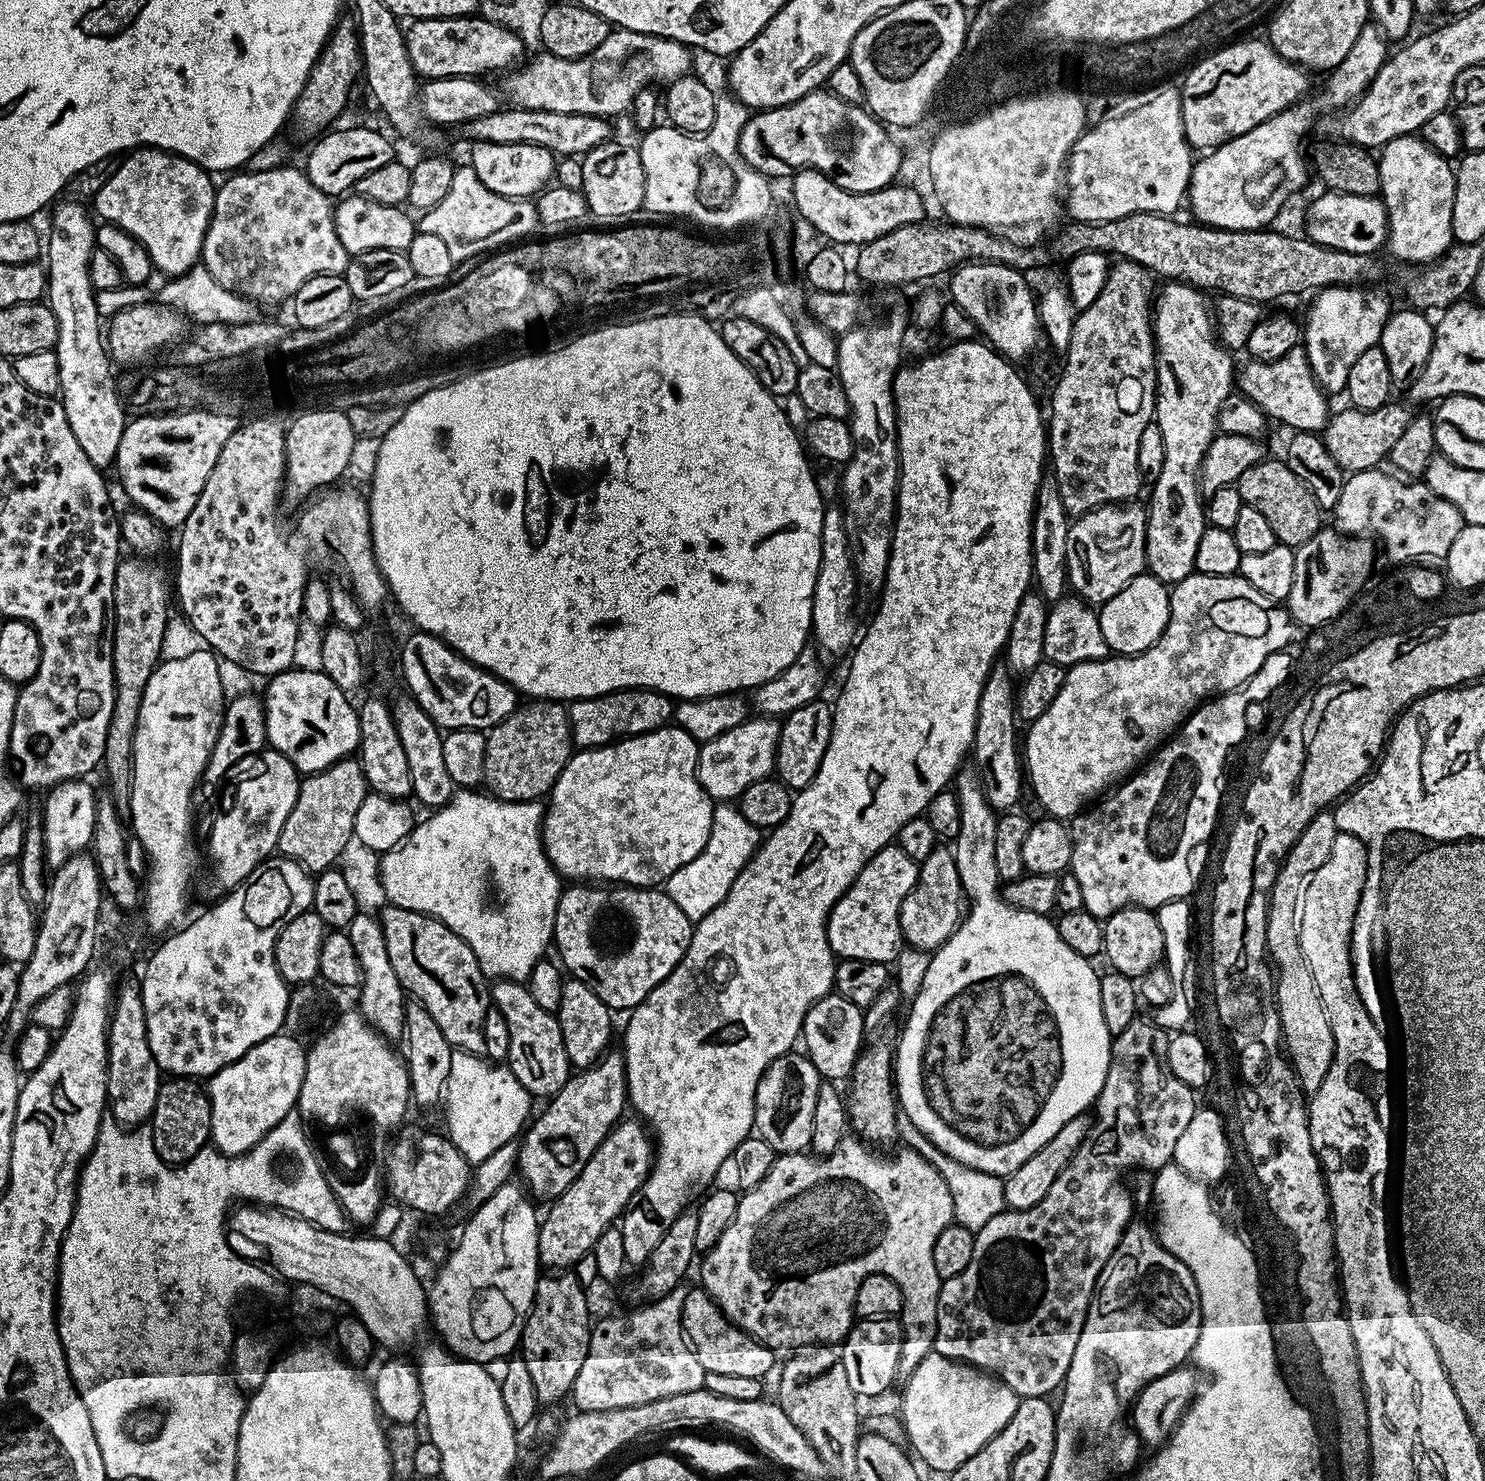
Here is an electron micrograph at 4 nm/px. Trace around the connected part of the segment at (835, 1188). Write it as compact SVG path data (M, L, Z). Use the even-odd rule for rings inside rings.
M848 1134L828 1156L817 1158L815 1155L804 1152L777 1155L776 1161L772 1163L770 1174L766 1174L766 1178L762 1178L762 1182L758 1182L758 1186L754 1186L750 1191L740 1196L734 1220L730 1222L730 1226L726 1226L726 1230L722 1230L722 1238L718 1238L716 1245L703 1253L702 1259L699 1261L699 1264L701 1263L701 1281L699 1280L699 1283L708 1293L710 1299L720 1307L720 1313L731 1324L737 1324L748 1336L753 1336L768 1348L779 1350L781 1353L783 1353L782 1351L786 1352L784 1354L791 1353L791 1348L805 1347L804 1349L807 1349L809 1346L834 1346L845 1339L853 1326L856 1318L856 1295L862 1278L866 1278L871 1272L886 1274L890 1278L894 1278L894 1282L898 1282L898 1286L902 1290L902 1298L904 1299L902 1368L905 1373L913 1372L918 1366L918 1362L922 1362L922 1358L926 1358L934 1351L938 1298L942 1283L938 1270L934 1270L934 1246L938 1242L938 1234L942 1234L942 1230L946 1230L946 1226L953 1223L954 1213L950 1190L946 1186L942 1174L938 1174L938 1170L934 1170L934 1166L930 1166L930 1162L926 1162L926 1158L922 1158L922 1154L905 1147L901 1147L899 1151L887 1160L886 1157L879 1156L876 1153L879 1151L873 1150L865 1141L855 1135Z

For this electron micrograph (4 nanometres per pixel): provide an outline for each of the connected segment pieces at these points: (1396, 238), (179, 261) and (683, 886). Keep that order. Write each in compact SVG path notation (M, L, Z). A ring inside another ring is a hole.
M1419 135L1399 136L1379 149L1380 196L1388 209L1387 251L1392 251L1396 260L1408 266L1425 266L1440 259L1454 243L1452 239L1452 219L1454 218L1454 190L1456 174L1453 165L1445 157L1439 156Z
M137 148L119 161L114 176L98 190L94 199L95 215L100 215L103 223L118 226L134 237L152 259L152 267L157 273L165 272L163 275L168 278L181 276L197 267L201 259L200 251L216 201L217 185L212 184L211 179L213 177L205 169L184 156L164 152L161 148Z
M717 803L712 809L712 829L710 838L706 838L706 846L702 846L698 858L690 858L690 862L686 862L686 866L682 866L678 870L674 870L674 874L670 874L670 878L665 880L662 885L663 891L668 893L668 897L675 902L678 910L682 910L682 914L686 914L688 920L695 922L706 918L706 914L710 914L710 910L714 910L714 906L718 906L718 902L722 902L722 898L726 898L726 894L730 894L730 886L734 886L734 878L738 878L738 874L742 874L746 862L750 862L750 858L761 843L761 829L746 822L746 818L742 818L740 809L735 803Z

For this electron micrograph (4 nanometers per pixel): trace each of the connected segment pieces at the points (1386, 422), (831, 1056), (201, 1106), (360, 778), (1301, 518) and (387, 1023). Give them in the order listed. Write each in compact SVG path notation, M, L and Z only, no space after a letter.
M1387 402L1372 411L1345 407L1341 412L1333 411L1322 429L1326 450L1330 450L1334 462L1338 462L1345 474L1381 467L1388 460L1390 450L1394 450L1398 438L1406 434L1406 426L1410 426L1414 415L1413 409L1404 402Z
M829 994L813 1002L810 1010L806 1010L802 1029L802 1048L814 1070L818 1070L818 1074L825 1081L847 1081L851 1077L854 1062L860 1056L865 1044L864 1014L862 1009L854 1006L854 1002L846 1002L846 998Z
M168 1078L158 1090L154 1110L150 1121L150 1135L154 1150L162 1162L173 1166L182 1166L198 1154L209 1143L212 1127L210 1126L210 1102L207 1091L200 1088L192 1078Z
M345 758L323 768L321 772L305 775L300 782L300 793L294 802L294 810L290 810L290 818L286 818L286 826L282 826L282 834L278 845L281 856L301 864L309 874L324 872L339 861L346 844L354 838L354 818L358 814L358 806L370 795L370 789L359 759Z
M1265 458L1258 461L1254 466L1242 470L1234 486L1245 504L1254 506L1254 510L1260 511L1269 520L1277 541L1287 548L1293 550L1299 548L1322 529L1320 522L1322 510L1314 494L1306 490L1306 485L1291 472L1290 466L1286 466L1283 459Z
M357 911L355 918L346 929L350 943L354 945L354 954L358 956L360 967L360 1005L358 1011L364 1020L389 1042L396 1042L404 1034L404 1005L406 993L394 974L394 965L390 963L390 954L386 954L386 938L382 934L379 919L371 912Z

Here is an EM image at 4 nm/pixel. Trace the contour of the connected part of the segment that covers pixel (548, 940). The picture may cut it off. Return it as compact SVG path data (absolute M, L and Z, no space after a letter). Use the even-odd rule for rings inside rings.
M456 790L448 803L435 809L424 821L417 823L412 832L405 838L403 844L391 848L379 857L381 884L385 888L385 898L389 904L397 904L403 908L409 908L415 912L425 912L427 916L433 916L441 920L458 938L462 938L474 950L474 958L478 958L480 969L484 971L485 977L496 980L514 980L517 982L527 981L529 974L539 960L545 959L544 952L553 943L556 931L554 922L558 914L558 902L562 891L562 877L556 867L548 860L548 853L544 851L544 838L542 825L546 808L543 803L535 800L497 800L491 794L485 794L480 790ZM488 883L496 891L496 904L488 904Z

